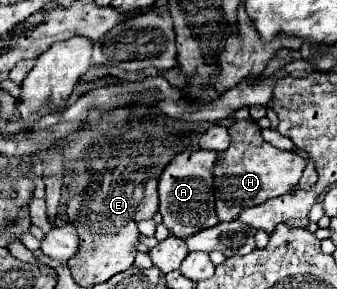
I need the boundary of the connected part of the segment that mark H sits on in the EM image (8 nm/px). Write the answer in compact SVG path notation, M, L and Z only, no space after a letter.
M235 120L229 126L229 136L231 144L225 152L219 154L213 168L215 210L221 222L231 222L245 208L293 192L307 166L307 160L301 158L299 154L283 152L267 144L261 136L261 128L253 120Z

